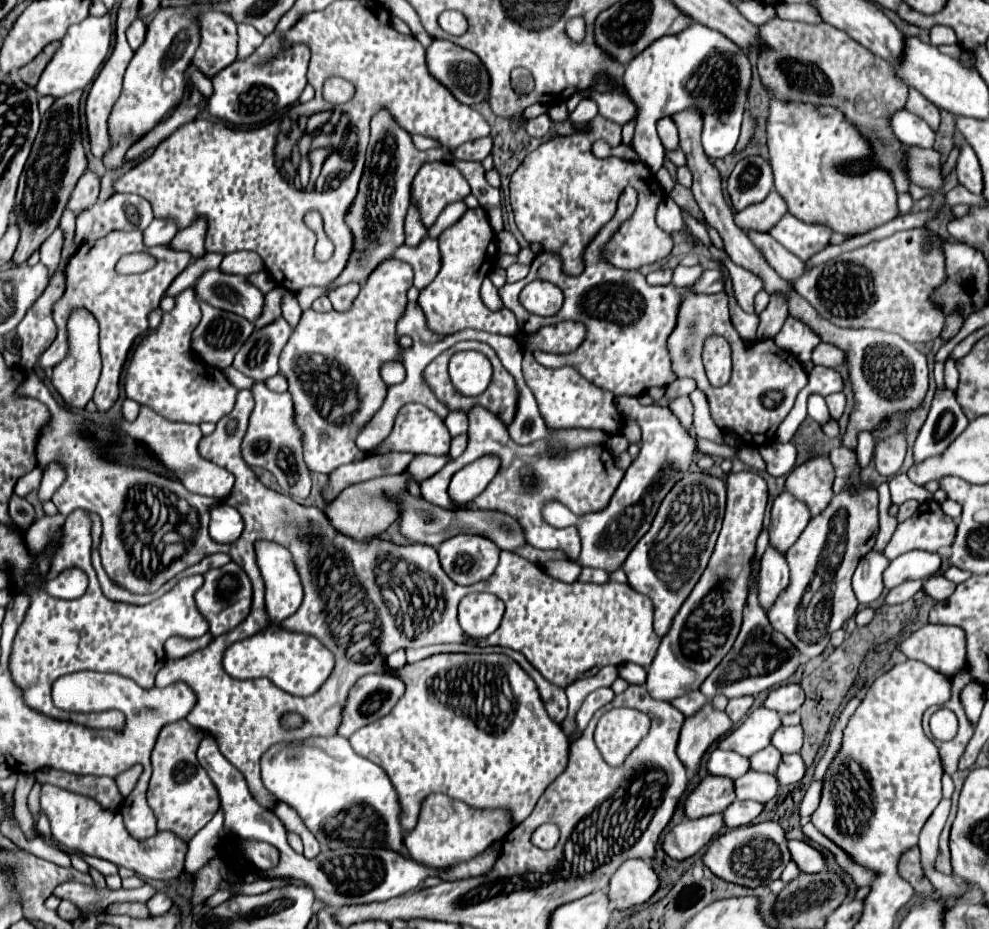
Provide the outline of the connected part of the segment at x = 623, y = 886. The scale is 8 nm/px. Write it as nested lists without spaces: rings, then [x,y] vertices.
[[[642,859],[624,861],[610,879],[608,897],[616,909],[630,909],[648,901],[658,889],[658,877]]]

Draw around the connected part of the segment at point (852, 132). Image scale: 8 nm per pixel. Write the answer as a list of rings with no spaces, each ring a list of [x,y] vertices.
[[[770,95],[768,149],[774,187],[786,201],[788,213],[800,221],[856,237],[898,217],[898,195],[886,171],[868,169],[860,175],[834,171],[834,163],[840,161],[838,155],[850,155],[850,161],[870,157],[870,145],[838,109],[782,103]]]

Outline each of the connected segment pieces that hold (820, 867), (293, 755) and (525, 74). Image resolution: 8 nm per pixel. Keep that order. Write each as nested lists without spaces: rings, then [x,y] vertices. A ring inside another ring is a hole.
[[[788,841],[790,855],[802,873],[820,873],[826,869],[822,855],[804,841]]]
[[[310,737],[306,741],[294,741],[294,745],[290,743],[280,743],[273,745],[268,751],[266,751],[260,760],[261,780],[264,783],[264,787],[280,801],[288,803],[298,815],[300,819],[304,821],[304,825],[308,827],[308,831],[318,839],[320,847],[324,849],[338,849],[338,847],[384,847],[384,849],[392,849],[392,851],[398,851],[398,853],[404,853],[404,843],[402,843],[402,827],[400,827],[400,803],[398,803],[398,795],[386,775],[386,771],[382,771],[376,763],[360,757],[358,753],[354,753],[354,749],[350,747],[348,739],[344,737]]]
[[[514,69],[512,71],[512,87],[516,93],[530,93],[534,89],[534,81],[532,81],[532,75],[528,69]]]

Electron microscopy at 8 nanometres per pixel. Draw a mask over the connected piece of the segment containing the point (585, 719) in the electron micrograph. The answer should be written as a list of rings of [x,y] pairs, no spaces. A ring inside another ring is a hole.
[[[600,687],[600,689],[592,691],[592,693],[584,699],[584,703],[582,703],[580,711],[576,713],[578,733],[574,735],[574,739],[576,739],[576,737],[580,737],[580,735],[582,735],[582,731],[588,727],[588,723],[590,723],[592,715],[594,715],[600,707],[604,707],[606,703],[610,703],[612,699],[614,699],[614,691],[612,691],[610,687]]]

